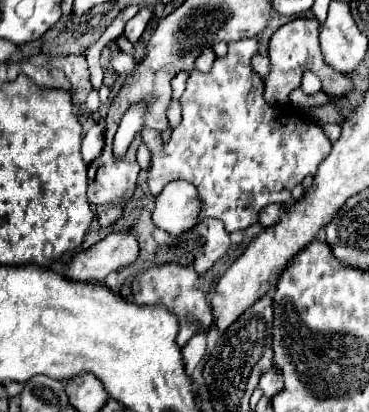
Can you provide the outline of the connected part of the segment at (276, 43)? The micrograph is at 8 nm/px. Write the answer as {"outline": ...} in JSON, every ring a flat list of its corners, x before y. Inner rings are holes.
{"outline":[[295,18,281,26,269,40,269,60,271,60,271,74,265,80,265,100,273,106,287,104,289,94,299,88,301,74,311,70,323,82,323,92,329,96,349,96,353,92,353,82,349,76,331,70,319,52,319,22,315,18]]}

